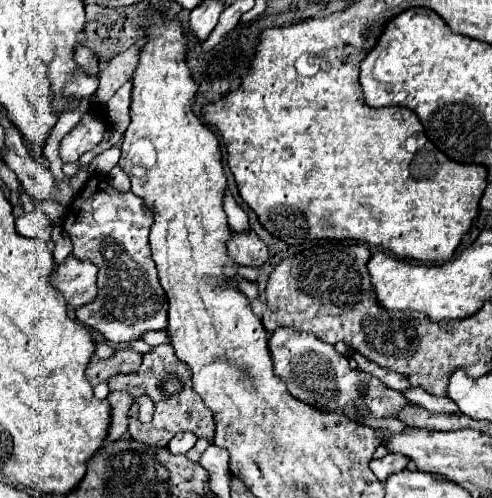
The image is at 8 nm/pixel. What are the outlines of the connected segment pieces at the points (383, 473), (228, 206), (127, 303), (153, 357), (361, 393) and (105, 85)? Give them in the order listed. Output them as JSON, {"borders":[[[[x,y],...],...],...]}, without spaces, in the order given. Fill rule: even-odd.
{"borders":[[[[388,454],[388,456],[384,456],[384,458],[374,458],[374,460],[370,460],[372,472],[374,472],[382,482],[384,482],[390,474],[404,470],[406,464],[408,464],[408,458],[406,458],[406,456],[400,456],[400,454]]],[[[230,190],[224,192],[224,212],[228,214],[228,224],[232,230],[248,230],[248,216],[246,212],[236,204],[236,200],[232,198]]],[[[100,174],[92,176],[92,184],[86,184],[84,192],[78,192],[68,206],[64,230],[74,244],[72,256],[90,260],[98,266],[98,296],[92,304],[78,308],[76,318],[98,330],[110,342],[130,342],[148,330],[166,328],[168,302],[148,252],[152,216],[154,214],[148,212],[144,200],[116,192]]],[[[160,344],[154,346],[150,352],[144,354],[144,362],[140,366],[140,374],[136,376],[128,376],[128,374],[116,374],[108,380],[108,386],[112,392],[116,390],[126,390],[130,392],[134,398],[138,398],[138,390],[136,388],[146,388],[146,394],[152,398],[156,412],[150,424],[142,424],[136,414],[130,414],[130,424],[128,424],[128,434],[132,440],[136,442],[146,442],[148,446],[166,446],[168,440],[172,436],[176,436],[178,432],[192,432],[196,436],[214,438],[214,418],[212,412],[202,404],[200,394],[194,392],[192,388],[192,372],[188,368],[188,364],[184,364],[182,360],[178,360],[174,348],[170,344]],[[170,378],[176,378],[178,382],[170,384]]],[[[278,328],[270,338],[270,354],[274,362],[274,374],[286,382],[288,392],[300,400],[318,408],[320,412],[344,414],[344,408],[352,404],[356,408],[356,418],[398,418],[400,412],[412,402],[398,390],[384,386],[378,378],[352,370],[348,358],[338,354],[332,344],[322,342],[312,334],[298,334],[294,328]],[[360,406],[368,408],[368,416],[362,416]]],[[[138,44],[130,46],[126,52],[116,56],[110,62],[110,66],[106,66],[102,70],[102,74],[100,74],[100,88],[96,92],[96,98],[98,98],[100,104],[104,104],[122,84],[126,84],[132,78],[134,70],[138,66],[140,50],[142,50],[142,46],[138,46]]]]}

